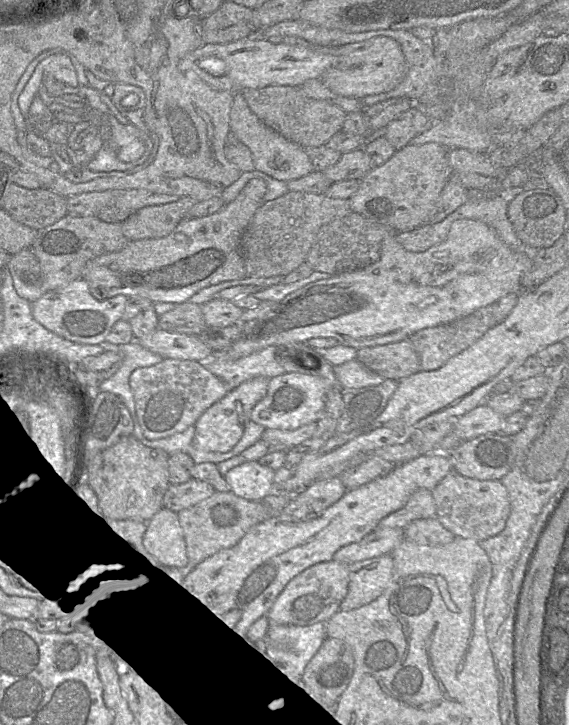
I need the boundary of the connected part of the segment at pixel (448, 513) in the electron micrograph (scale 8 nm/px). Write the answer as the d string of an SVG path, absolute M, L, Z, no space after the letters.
M452 471L432 493L437 519L456 537L482 541L495 536L503 529L510 513L508 492L500 480L472 479Z

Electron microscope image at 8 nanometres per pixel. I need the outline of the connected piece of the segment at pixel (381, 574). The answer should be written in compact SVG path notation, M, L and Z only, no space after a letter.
M391 554L349 565L348 591L340 610L350 611L374 601L389 585L393 571Z

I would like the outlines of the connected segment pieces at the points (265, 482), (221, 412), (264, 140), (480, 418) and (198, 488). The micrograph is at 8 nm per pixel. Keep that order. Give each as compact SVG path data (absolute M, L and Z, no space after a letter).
M245 461L232 468L224 478L235 495L261 501L275 491L275 471L258 461Z
M265 376L249 379L205 410L194 425L195 436L192 445L208 452L225 453L232 450L243 436L254 406L266 395L270 379Z
M236 92L232 109L232 126L239 133L254 156L255 169L262 170L280 180L301 178L314 170L305 147L266 125L250 108L245 95Z
M483 403L455 419L453 430L462 442L468 441L484 434L500 432L503 418Z
M192 477L184 483L169 484L163 496L163 505L178 513L209 498L214 492L210 483Z

